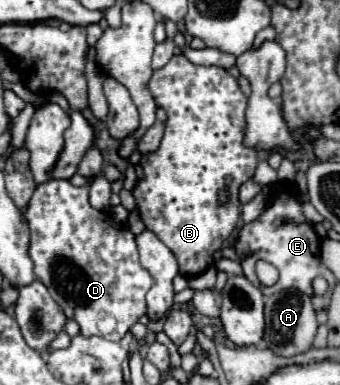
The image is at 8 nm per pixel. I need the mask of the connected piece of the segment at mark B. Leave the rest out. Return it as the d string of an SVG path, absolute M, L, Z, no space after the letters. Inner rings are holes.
M183 55L153 71L149 91L167 113L165 133L159 149L141 157L145 177L135 183L133 195L145 227L175 251L181 275L193 277L213 263L213 253L235 229L241 215L237 189L253 177L259 163L257 149L243 143L247 97L223 67L199 67ZM221 189L229 193L227 203L219 201Z

